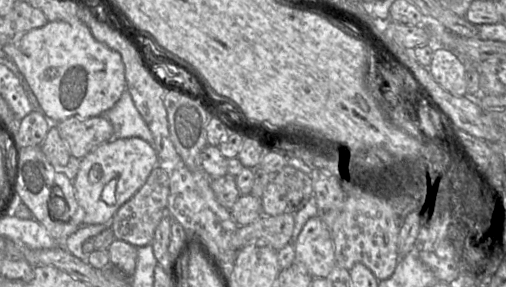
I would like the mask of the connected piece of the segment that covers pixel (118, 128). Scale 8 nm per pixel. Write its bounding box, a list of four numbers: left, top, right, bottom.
[101,90,154,147]

